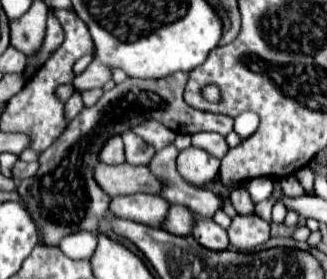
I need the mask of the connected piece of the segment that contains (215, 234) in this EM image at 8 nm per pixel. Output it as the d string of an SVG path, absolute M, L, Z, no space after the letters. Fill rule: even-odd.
M197 218L195 222L195 232L193 238L207 250L215 250L215 252L223 252L229 250L231 242L227 238L227 232L217 226L211 218Z

